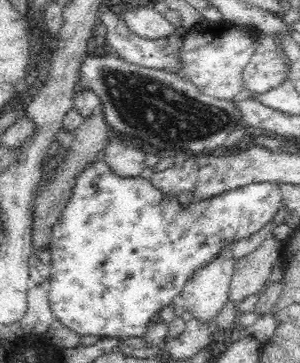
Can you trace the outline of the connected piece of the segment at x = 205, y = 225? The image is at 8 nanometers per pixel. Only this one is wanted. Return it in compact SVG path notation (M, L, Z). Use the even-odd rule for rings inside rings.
M96 161L91 162L88 166L82 169L82 173L78 173L78 177L74 179L74 187L72 187L72 194L70 195L70 199L68 199L68 203L66 203L66 207L64 207L64 211L62 211L61 219L54 225L54 228L51 229L51 236L50 236L50 250L52 250L52 261L51 267L49 271L49 277L46 280L49 290L49 306L53 313L53 317L58 318L66 327L72 329L72 331L76 331L80 335L98 335L100 337L121 337L123 339L127 339L129 337L144 337L147 341L147 346L155 346L154 343L148 341L147 336L147 326L157 318L157 313L166 305L170 303L174 303L174 299L180 295L182 288L186 285L186 281L190 279L190 276L196 271L200 269L203 265L206 265L209 261L212 261L216 256L217 253L223 248L224 244L228 242L232 242L232 245L240 239L244 239L244 237L250 237L251 235L259 232L266 224L270 221L273 221L273 218L278 213L279 207L282 205L282 190L280 190L280 186L275 183L258 183L254 182L250 185L244 185L238 189L230 189L230 191L226 191L226 193L222 193L222 195L218 195L218 197L210 197L210 199L200 199L200 201L196 201L191 203L188 207L181 207L178 203L177 197L170 197L169 195L165 195L162 193L157 187L152 185L152 182L147 178L142 178L141 176L138 177L120 177L117 173L114 173L109 167L108 164L104 161Z

